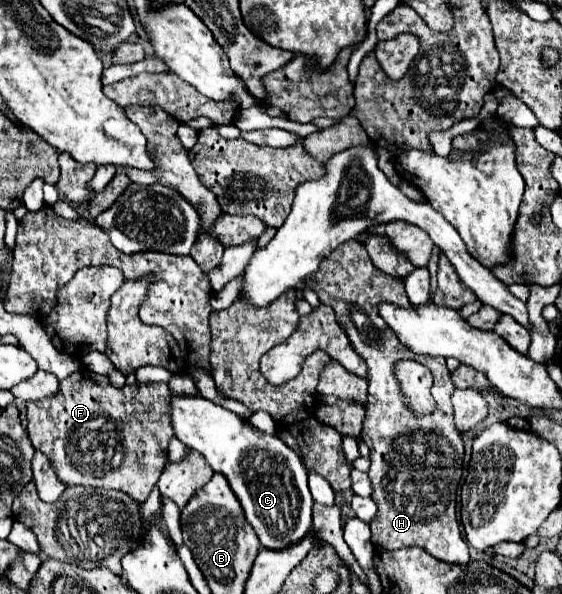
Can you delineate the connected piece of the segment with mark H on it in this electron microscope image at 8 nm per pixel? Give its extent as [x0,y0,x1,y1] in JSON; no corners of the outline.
[305,240,471,564]

